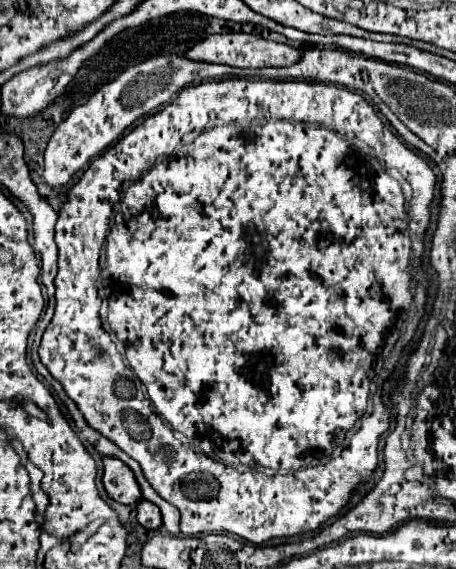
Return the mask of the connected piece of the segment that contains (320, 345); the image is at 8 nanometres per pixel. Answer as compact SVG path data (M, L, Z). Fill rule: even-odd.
M227 76L227 78L224 78L224 80L219 80L219 79L218 79L218 80L213 80L213 81L205 81L205 82L203 82L203 84L193 84L193 86L187 86L187 88L185 88L185 90L183 90L183 92L181 92L181 94L177 94L177 98L175 98L175 100L173 100L173 102L171 102L171 104L167 104L167 106L165 106L165 108L163 108L163 110L159 110L159 112L155 112L155 114L153 114L153 116L149 116L149 118L145 118L145 120L143 120L143 122L141 122L141 124L139 124L139 126L135 126L135 128L133 128L133 130L131 130L131 134L125 134L125 136L123 136L123 138L121 138L121 140L119 140L119 142L117 142L117 144L113 144L113 146L111 146L111 148L107 148L107 150L105 150L105 152L103 152L103 154L99 154L99 156L97 156L97 158L93 158L93 160L91 160L91 164L89 164L89 168L87 168L87 170L85 170L85 172L83 172L83 176L81 176L81 180L79 180L79 182L77 182L77 184L75 184L75 186L73 186L73 188L71 188L71 190L69 190L69 192L67 192L67 200L65 200L65 204L63 204L63 206L61 206L61 210L59 210L59 218L57 218L57 226L55 226L55 242L57 242L57 248L59 248L59 272L57 272L57 276L55 276L55 288L57 288L57 292L55 292L55 298L57 298L57 308L55 308L55 316L53 316L53 320L51 320L51 324L49 324L49 326L47 326L47 330L45 330L45 334L43 334L43 340L41 340L41 346L39 346L39 358L41 358L41 362L43 362L43 356L47 356L47 364L45 364L45 368L47 368L47 370L49 370L49 372L51 372L51 376L53 376L53 378L55 378L55 380L59 380L59 382L61 382L61 386L63 386L63 388L65 388L65 392L67 392L67 396L69 396L69 398L71 398L71 400L73 400L73 402L75 402L75 404L77 404L77 408L79 408L79 410L81 410L81 414L83 414L83 418L85 418L85 422L87 422L87 424L89 424L89 426L91 426L91 428L93 428L93 430L97 430L97 432L99 432L99 434L103 434L103 436L105 436L105 438L109 438L109 440L111 440L111 442L115 442L115 444L117 444L117 446L119 446L119 448L121 448L121 450L123 450L123 452L125 452L125 454L129 454L129 456L131 456L131 458L135 458L135 460L137 460L137 462L139 462L139 466L141 466L141 468L143 468L143 474L145 474L145 478L147 478L147 480L149 480L149 484L151 484L151 486L153 486L153 490L155 490L155 492L157 492L157 494L159 494L159 496L161 496L161 498L165 498L165 500L167 500L167 502L171 502L171 504L173 504L173 506L177 506L177 508L179 508L179 512L181 512L181 532L183 532L183 534L185 534L185 536L197 536L197 534L221 534L221 532L229 532L229 534L235 534L235 536L239 536L239 538L243 538L243 540L249 540L249 542L251 542L251 544L257 544L257 546L261 546L261 544L265 544L265 542L269 542L269 540L271 540L271 538L291 538L291 536L299 536L299 534L307 534L307 532L315 532L315 530L319 530L319 528L323 528L323 526L325 526L325 522L327 522L327 520L329 520L329 518L333 518L333 516L335 516L335 514L337 514L337 512L339 512L339 510L341 510L341 508L345 508L345 506L347 506L347 504L349 504L349 500L351 500L351 496L353 496L353 492L355 492L355 490L359 490L359 486L361 486L361 484L365 484L365 482L371 482L371 480L373 480L373 472L375 472L375 470L377 470L377 466L379 466L379 458L377 458L377 446L379 446L379 438L381 438L381 434L383 434L383 432L387 432L387 428L389 428L389 422L391 422L391 412L389 412L389 408L387 408L387 406L385 406L385 404L383 404L383 402L375 402L375 410L373 410L373 414L369 414L369 402L367 402L367 400L369 400L369 388L371 388L371 380L373 380L373 378L375 378L375 376L377 376L377 374L379 374L379 372L381 372L381 373L380 373L380 375L379 375L379 379L388 379L388 378L389 378L389 377L391 377L391 375L392 375L392 373L393 373L393 371L394 371L394 369L395 369L395 367L396 367L396 365L397 365L397 363L398 363L398 359L399 359L399 356L400 356L400 352L401 352L401 351L402 351L402 350L403 350L403 349L404 349L404 347L405 347L405 346L406 346L406 345L407 345L407 344L408 344L408 341L407 341L407 340L406 340L406 339L405 339L405 338L404 338L404 337L403 337L403 336L401 336L401 330L403 330L403 324L405 324L405 316L407 316L407 312L409 312L409 306L411 306L411 302L413 302L413 301L414 301L414 302L413 302L413 304L414 304L414 303L415 303L415 304L416 304L416 302L415 302L415 301L416 301L416 300L413 300L413 294L411 294L411 292L409 292L409 288L411 288L411 284L413 284L413 274L411 274L411 230L413 230L413 234L415 234L415 236L419 236L419 238L423 238L423 234L425 234L425 228L429 228L429 220L431 220L431 208L429 208L429 206L431 206L431 200L433 200L433 186L435 186L435 182L437 182L437 176L435 176L435 174L433 174L433 170L431 170L431 166L429 166L429 164L427 164L427 162L425 162L425 160L423 160L423 158L421 158L421 156L417 156L417 154L413 154L413 152L411 152L411 150L409 150L409 148L407 148L407 146L405 146L405 144L403 144L403 142L401 142L401 140L399 140L399 136L397 136L397 134L393 134L393 132L391 132L391 130L389 130L389 128L385 128L385 124L383 124L383 122L381 122L381 118L379 118L379 116L377 116L377 112L375 112L375 110L373 110L373 106L371 106L371 104L369 104L369 102L367 102L367 100L365 100L365 98L363 98L363 96L361 96L361 94L359 94L359 92L353 92L353 90L347 90L347 88L341 88L341 86L333 86L333 84L323 84L323 82L317 82L317 81L301 81L301 80L294 80L294 79L292 79L292 80L291 80L291 79L288 79L288 80L276 80L276 79L274 79L274 80L272 80L272 79L269 79L269 80L262 80L262 79L261 79L261 78L245 78L245 76ZM203 128L205 128L205 132L201 132L201 134L199 134L199 136L197 136L197 138L196 138L196 134L195 134L195 133L193 133L193 132L189 132L189 133L186 133L186 134L185 134L185 130L203 130ZM383 160L385 160L385 162L387 162L387 164L389 164L389 166L391 166L391 168L397 168L397 170L399 170L399 172L401 172L401 174L403 174L403 176L405 176L405 178L407 178L407 180L409 180L409 182L411 182L411 188L413 188L413 198L411 198L411 202L409 202L409 210L405 210L405 202L407 202L407 200L405 200L405 196L403 196L403 190L401 190L401 184L399 184L399 182L397 182L397 180L395 180L395 178L391 178L391 176L389 176L389 174L387 174L387 166L385 166L385 164L383 164ZM229 168L231 168L231 176L227 176L227 174L223 174L223 170L229 170ZM233 174L237 174L237 178L241 178L241 180L237 180L237 188L235 188L235 194L233 194ZM129 182L133 182L133 184L131 184L131 186L129 186L129 190L127 190L127 192L125 192L125 194L123 194L123 198L121 198L121 192L123 192L123 186L125 186L125 184L129 184ZM119 200L121 200L121 206L119 206L119 210L117 210L117 214L115 214L115 220L113 220L113 226L111 226L111 230L109 230L109 218L111 218L111 216L113 216L113 210L115 210L115 204L119 204ZM103 242L105 242L105 252L107 252L107 260L105 260L105 270L103 270L103 272L101 272L101 278L103 278L103 280L105 280L105 282L107 282L107 286L109 286L109 288L107 288L107 287L106 287L106 285L99 285L99 284L100 284L100 283L101 283L101 282L100 282L100 277L99 277L99 264L97 264L97 260L99 260L99 252L101 252L101 248L103 248ZM120 340L121 340L121 342L122 342L122 343L123 343L123 344L125 344L125 358L127 358L127 362L129 362L129 366L131 366L131 370L133 370L133 372L135 372L135 374L137 374L137 376L133 376L133 372L131 372L131 370L129 370L129 366L127 366L127 364L125 364L125 362L123 362L123 358L121 358L121 354L119 354L119 352L117 352L117 350L115 350L115 346L116 346L116 342L117 342L117 341L120 341ZM155 412L157 412L157 414L161 414L161 418L165 418L165 422L167 422L167 424L169 424L169 426L171 426L171 428L173 428L173 430L175 430L175 432L179 432L179 434L183 434L183 436L185 436L185 438L189 438L189 440L193 440L193 442L199 442L199 444L209 444L209 446L197 446L197 448L199 448L199 450L201 450L201 452L203 452L203 454L205 454L205 456L203 456L203 454L197 454L197 452L195 452L195 450L191 450L191 448L187 448L187 446L183 446L183 444L181 444L181 442L177 442L177 440L175 440L175 438L173 438L173 430L169 430L169 426L165 426L165 422L163 422L163 420L161 420L161 418L159 418L159 416L157 416L157 414L155 414ZM357 420L359 420L359 426L361 426L361 428L359 428L359 430L357 430L357 432L355 432L355 434L353 434L353 438L349 438L349 440L345 440L345 436L343 436L343 438L341 438L341 444L343 444L343 446L345 446L345 448L343 448L343 450L337 450L337 448L335 448L335 446L337 446L337 434L341 434L341 432L347 432L347 430L349 430L349 428L353 428L353 426L355 426L355 424L357 424ZM215 460L219 460L219 462L223 462L223 464L233 464L233 466L237 466L237 464L245 464L245 466L259 466L259 468L271 468L271 470L297 470L297 472L287 472L287 474L275 474L275 476L265 476L265 474L261 474L261 472L243 472L243 474L241 474L241 472L237 472L237 470L235 470L235 468L231 468L231 466L223 466L223 464L219 464L219 462L215 462Z

